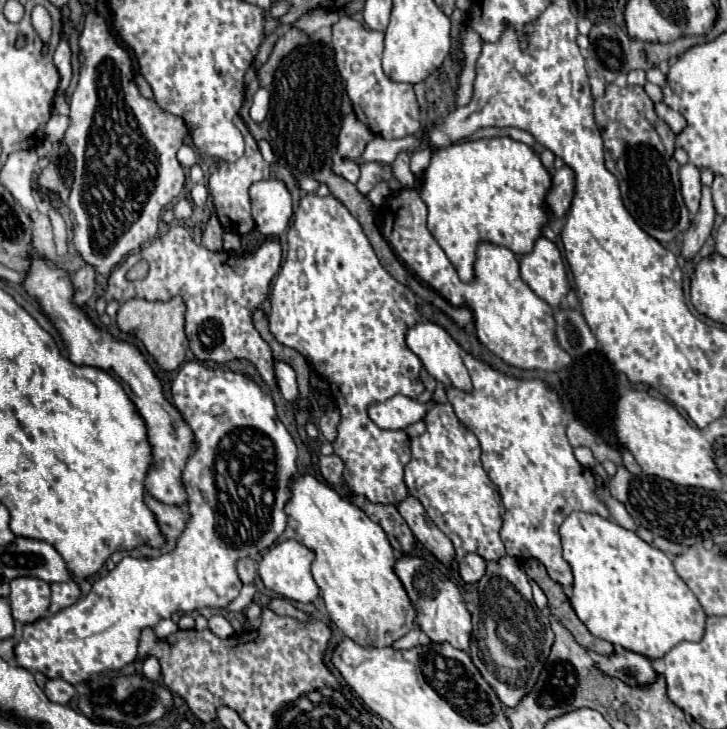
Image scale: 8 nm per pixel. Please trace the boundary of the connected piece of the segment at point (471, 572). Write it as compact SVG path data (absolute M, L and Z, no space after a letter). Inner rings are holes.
M466 554L466 558L458 566L458 572L460 572L460 578L464 582L476 584L486 572L486 562L478 554Z

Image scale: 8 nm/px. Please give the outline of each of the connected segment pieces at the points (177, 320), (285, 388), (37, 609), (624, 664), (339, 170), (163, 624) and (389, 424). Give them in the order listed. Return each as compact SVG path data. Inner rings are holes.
M138 298L126 300L118 310L118 328L122 332L134 334L156 360L156 364L166 372L176 370L186 356L188 338L184 334L184 304L180 298L170 302L146 302Z
M276 360L274 362L274 372L276 372L276 382L278 382L278 388L282 392L282 396L292 402L298 398L298 386L296 386L296 374L292 370L290 364L286 362L280 362Z
M14 578L10 582L12 618L28 624L40 620L50 606L50 584L36 578Z
M616 650L606 658L606 662L596 662L596 668L608 676L628 682L628 686L650 686L658 676L652 664L654 660L632 650Z
M342 160L338 164L334 164L334 172L342 178L346 178L348 182L356 184L360 178L360 166L354 160Z
M160 620L158 626L154 628L154 632L156 632L158 638L166 638L168 634L174 634L176 630L178 630L178 624L172 622L172 620Z
M396 394L386 402L372 404L368 408L368 416L382 430L402 430L402 428L422 420L430 406L432 406L432 402L418 404L416 400L410 400L402 394Z

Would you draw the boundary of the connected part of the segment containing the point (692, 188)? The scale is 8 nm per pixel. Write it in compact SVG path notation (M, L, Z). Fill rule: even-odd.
M684 164L680 166L680 184L682 184L682 196L684 204L688 206L690 214L694 216L700 206L700 170L694 164Z

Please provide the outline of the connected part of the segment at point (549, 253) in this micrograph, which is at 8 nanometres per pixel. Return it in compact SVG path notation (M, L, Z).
M540 236L540 238L534 242L532 252L528 252L528 254L524 254L524 256L520 258L520 276L522 276L522 280L524 280L544 302L548 302L550 306L560 306L562 296L566 296L568 290L570 290L570 284L568 284L568 278L566 278L566 268L564 268L560 250L556 248L554 242L550 242L550 240L544 238L544 236Z

